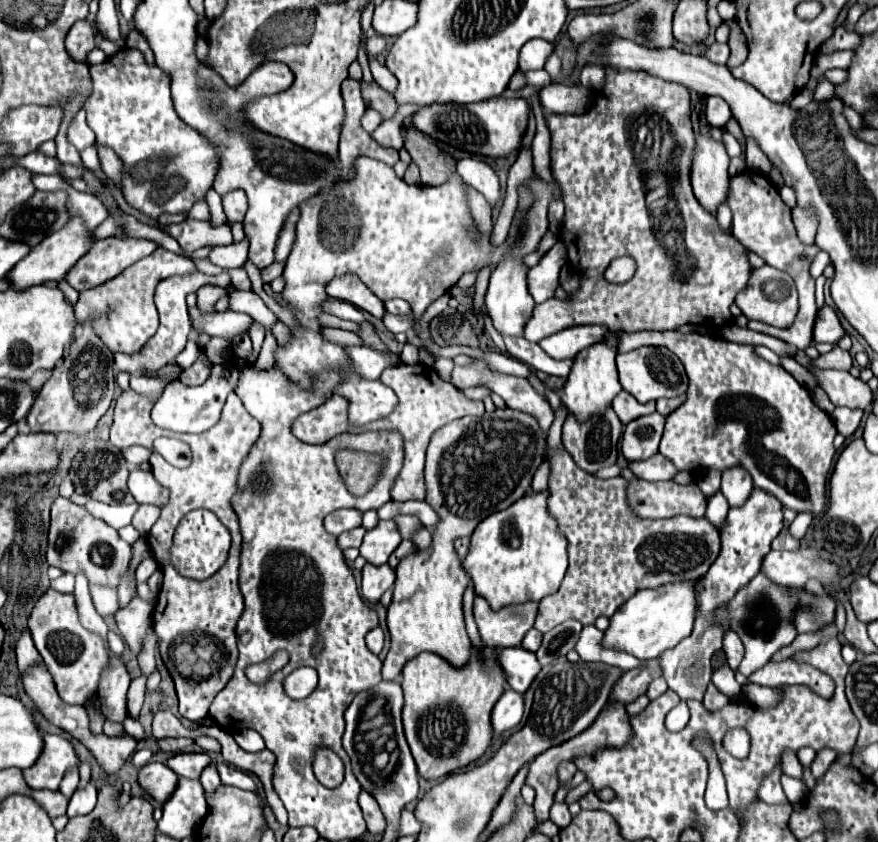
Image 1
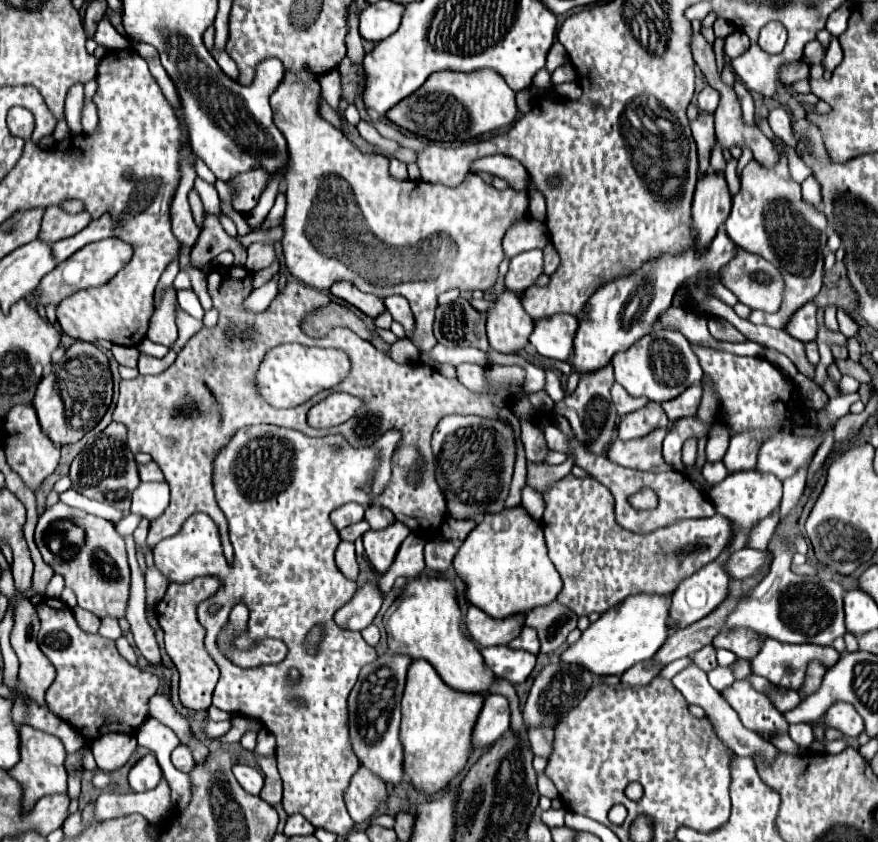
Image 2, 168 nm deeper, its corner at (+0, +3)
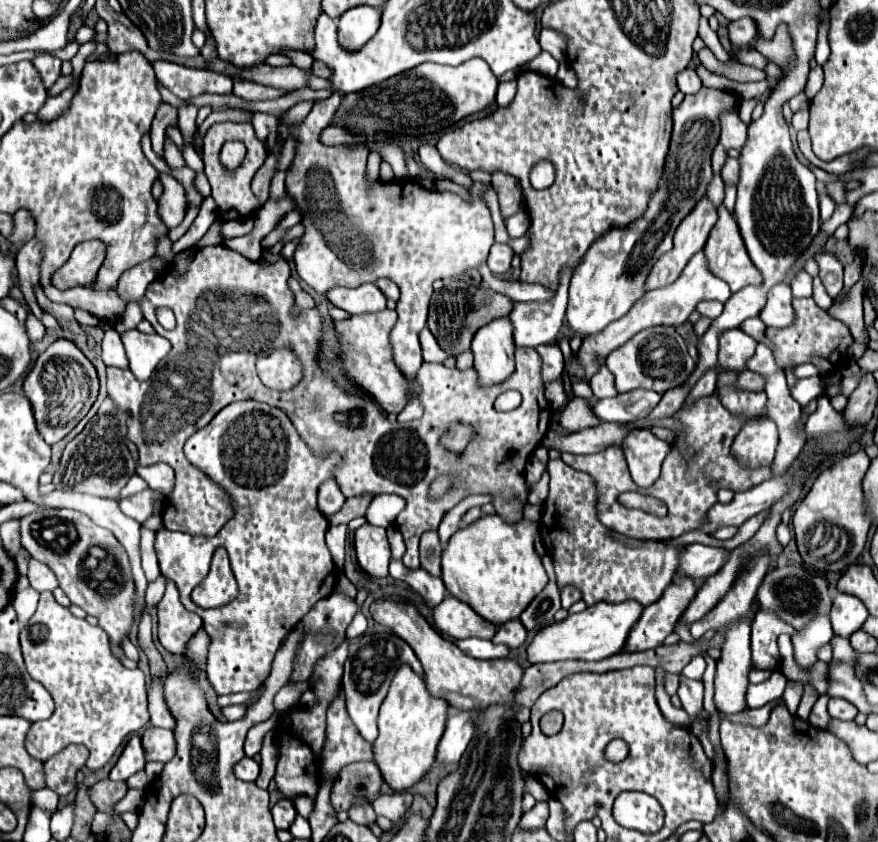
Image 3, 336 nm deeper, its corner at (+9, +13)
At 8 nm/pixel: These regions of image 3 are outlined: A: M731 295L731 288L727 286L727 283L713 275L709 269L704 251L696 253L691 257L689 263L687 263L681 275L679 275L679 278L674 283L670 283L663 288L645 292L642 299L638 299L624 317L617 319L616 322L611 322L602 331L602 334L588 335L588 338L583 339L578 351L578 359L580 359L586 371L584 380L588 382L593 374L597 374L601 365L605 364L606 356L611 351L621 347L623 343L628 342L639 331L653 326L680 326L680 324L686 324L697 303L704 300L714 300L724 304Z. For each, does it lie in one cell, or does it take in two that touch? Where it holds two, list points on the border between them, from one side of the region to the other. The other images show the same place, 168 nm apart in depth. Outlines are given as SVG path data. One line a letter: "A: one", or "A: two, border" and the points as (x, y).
A: one

